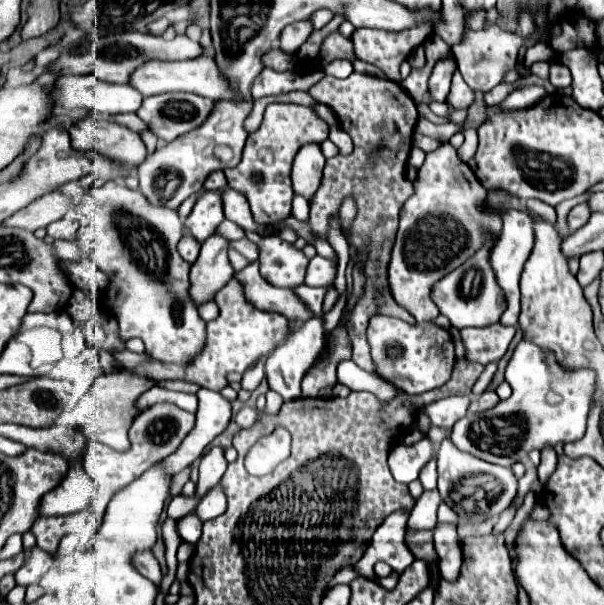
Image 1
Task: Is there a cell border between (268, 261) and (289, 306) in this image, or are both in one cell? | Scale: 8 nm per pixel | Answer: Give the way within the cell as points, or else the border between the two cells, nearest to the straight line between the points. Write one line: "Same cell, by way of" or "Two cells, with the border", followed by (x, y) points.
Two cells, with the border (258, 259), (259, 272), (266, 282), (269, 282), (270, 284), (272, 284), (272, 286), (277, 286), (278, 288), (287, 288), (289, 290), (293, 290)

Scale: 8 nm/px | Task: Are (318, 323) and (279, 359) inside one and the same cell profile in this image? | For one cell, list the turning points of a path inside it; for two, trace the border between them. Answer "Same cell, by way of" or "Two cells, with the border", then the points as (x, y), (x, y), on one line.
Same cell, by way of (300, 342)

